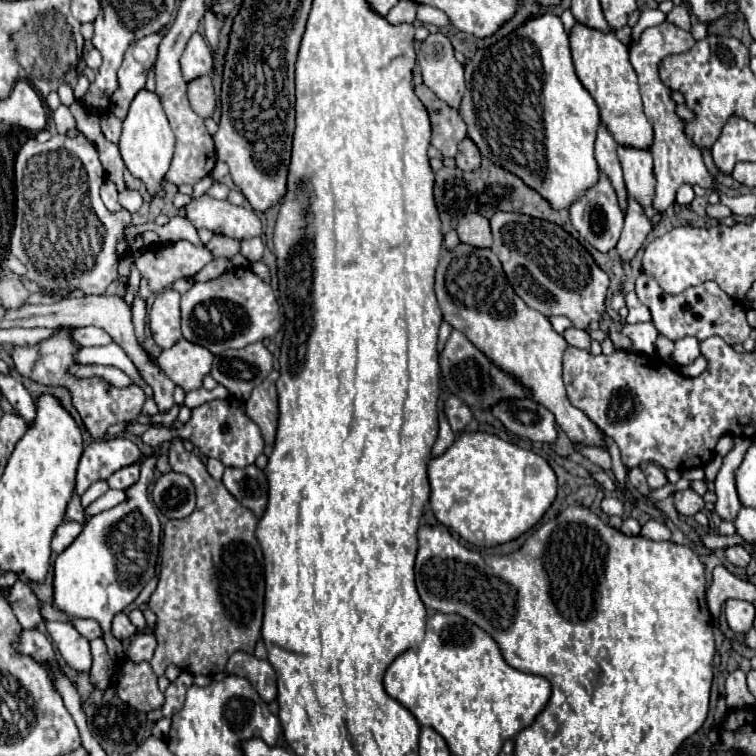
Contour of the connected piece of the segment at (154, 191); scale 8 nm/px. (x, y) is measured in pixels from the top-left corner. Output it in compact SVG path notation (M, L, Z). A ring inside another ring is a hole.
M142 89L134 97L130 111L128 111L128 117L124 119L122 137L120 137L118 147L120 147L120 155L122 155L128 171L146 185L146 191L152 197L166 195L162 181L170 169L172 155L174 155L174 133L168 125L168 119L162 111L162 105L160 105L160 99L156 97L156 93Z

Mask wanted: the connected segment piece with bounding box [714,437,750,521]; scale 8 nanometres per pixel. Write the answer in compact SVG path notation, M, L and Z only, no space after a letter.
M734 437L734 447L724 457L718 477L716 477L716 491L714 491L716 493L716 513L728 521L734 521L742 507L738 493L736 493L734 475L736 475L738 467L742 465L742 459L744 459L748 447L750 447L750 443L746 437Z

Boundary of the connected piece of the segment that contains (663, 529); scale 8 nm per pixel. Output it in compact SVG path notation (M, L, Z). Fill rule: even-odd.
M650 519L650 521L646 521L646 523L642 525L640 535L642 535L642 537L648 537L648 539L652 539L652 541L670 541L672 531L670 531L664 523Z

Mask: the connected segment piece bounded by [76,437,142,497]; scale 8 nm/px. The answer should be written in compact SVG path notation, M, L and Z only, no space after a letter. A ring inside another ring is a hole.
M126 437L92 441L80 457L76 475L76 495L82 497L94 481L108 479L114 471L140 461L140 457L140 449Z

